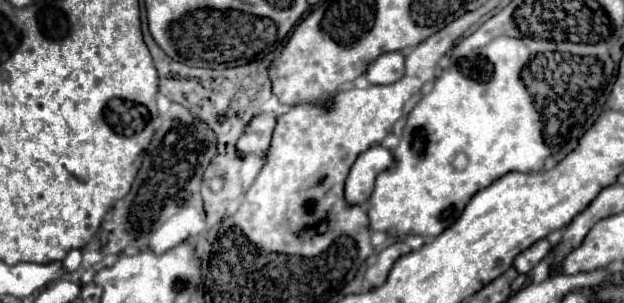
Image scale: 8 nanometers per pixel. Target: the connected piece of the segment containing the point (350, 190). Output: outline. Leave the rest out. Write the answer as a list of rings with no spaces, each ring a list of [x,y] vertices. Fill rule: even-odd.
[[[377,145],[367,149],[353,163],[345,181],[345,201],[347,205],[361,205],[373,193],[375,177],[393,165],[393,155],[385,147]]]

